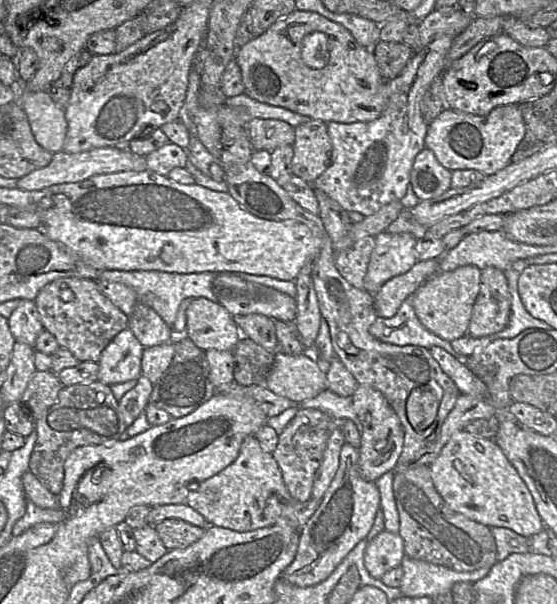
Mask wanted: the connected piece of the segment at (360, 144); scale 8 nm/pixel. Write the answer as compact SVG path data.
M443 35L433 40L428 46L416 50L402 72L396 78L387 80L387 103L377 119L370 122L340 123L332 121L327 123L328 133L334 147L334 161L312 182L311 185L314 189L326 193L347 212L355 211L365 217L373 215L384 205L401 200L405 196L410 183L414 159L425 148L428 124L421 113L421 101L436 77L443 73L446 55L453 37Z

